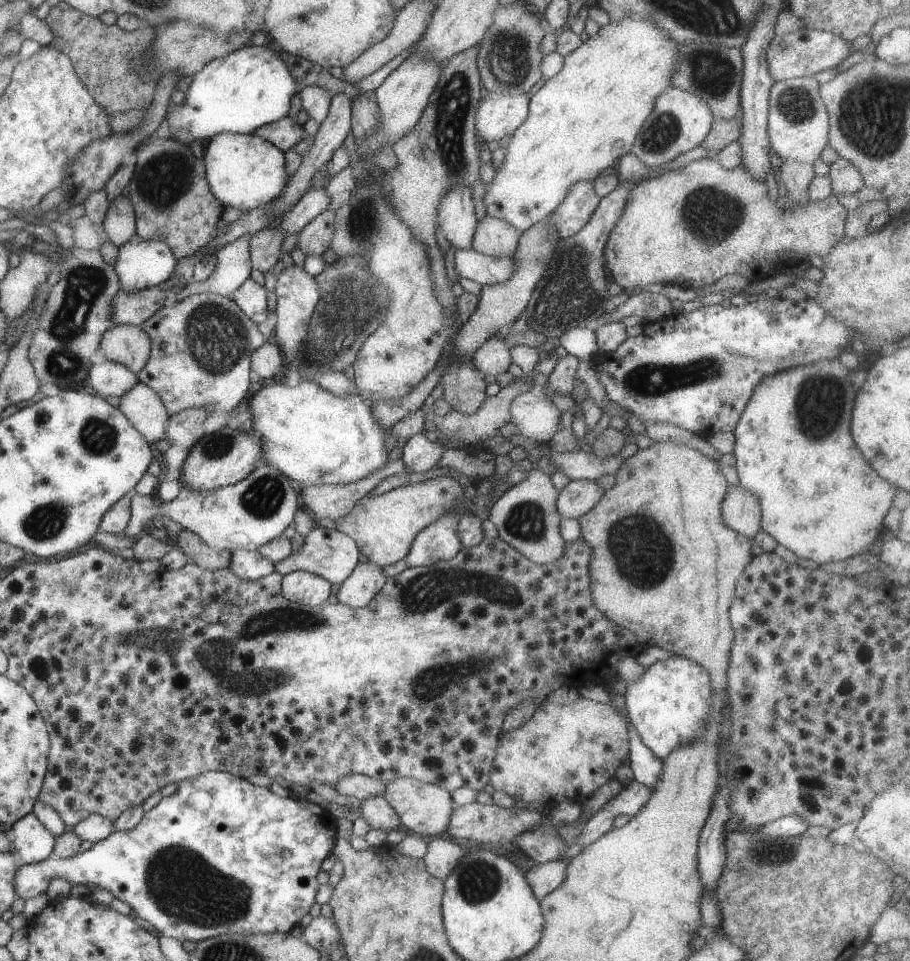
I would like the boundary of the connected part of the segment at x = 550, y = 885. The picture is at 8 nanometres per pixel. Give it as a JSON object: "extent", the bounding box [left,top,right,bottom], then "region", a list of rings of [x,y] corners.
{"extent":[524,861,567,900],"region":[[[550,861],[536,864],[536,866],[524,873],[524,878],[530,885],[535,897],[542,900],[564,882],[566,874],[567,865],[564,862]]]}

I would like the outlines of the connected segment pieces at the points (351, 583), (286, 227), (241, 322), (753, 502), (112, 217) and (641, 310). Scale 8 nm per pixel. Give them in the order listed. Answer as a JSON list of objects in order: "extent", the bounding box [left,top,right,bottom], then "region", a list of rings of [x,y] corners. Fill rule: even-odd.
[{"extent":[338,562,387,609],"region":[[[358,562],[352,574],[340,584],[338,602],[353,609],[365,607],[383,589],[387,578],[383,568],[372,562]]]},{"extent":[280,188,330,236],"region":[[[325,188],[312,189],[304,194],[294,208],[286,211],[280,222],[280,232],[284,236],[298,234],[316,216],[329,209],[330,200]]]},{"extent":[137,293,264,415],"region":[[[196,293],[180,300],[169,302],[141,325],[151,342],[151,353],[146,366],[137,374],[139,382],[150,387],[160,398],[168,414],[173,415],[190,408],[206,408],[210,412],[230,413],[250,393],[250,370],[252,352],[264,342],[258,324],[230,297],[212,293]]]},{"extent":[722,485,761,539],"region":[[[730,485],[722,502],[722,518],[732,530],[753,539],[761,531],[758,498],[742,486]]]},{"extent":[103,195,137,247],"region":[[[120,195],[110,203],[103,226],[110,242],[121,247],[126,242],[136,239],[137,220],[132,199]]]},{"extent":[594,291,674,327],"region":[[[651,291],[630,295],[624,304],[613,306],[596,321],[594,327],[600,327],[606,322],[620,322],[628,316],[640,316],[650,322],[668,318],[674,314],[671,308],[672,300],[666,295]]]}]

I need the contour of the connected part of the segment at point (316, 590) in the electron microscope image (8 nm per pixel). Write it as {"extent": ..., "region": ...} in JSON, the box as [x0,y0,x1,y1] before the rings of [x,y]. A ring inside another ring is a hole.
{"extent":[281,571,331,607],"region":[[[296,571],[283,576],[281,593],[286,600],[315,607],[327,602],[331,588],[331,582],[316,574]]]}

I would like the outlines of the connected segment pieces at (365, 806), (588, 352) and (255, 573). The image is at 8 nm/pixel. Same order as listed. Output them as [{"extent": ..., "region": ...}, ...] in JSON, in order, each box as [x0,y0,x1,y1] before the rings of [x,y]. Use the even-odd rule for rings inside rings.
[{"extent":[360,796,400,832],"region":[[[372,796],[363,800],[360,812],[371,829],[389,832],[400,825],[397,812],[383,796]]]},{"extent":[559,327,600,363],"region":[[[594,327],[570,328],[564,334],[560,334],[559,340],[562,347],[580,361],[593,363],[600,354]]]},{"extent":[228,550,275,580],"region":[[[236,550],[232,555],[228,569],[242,580],[258,580],[275,571],[275,563],[256,550]]]}]

